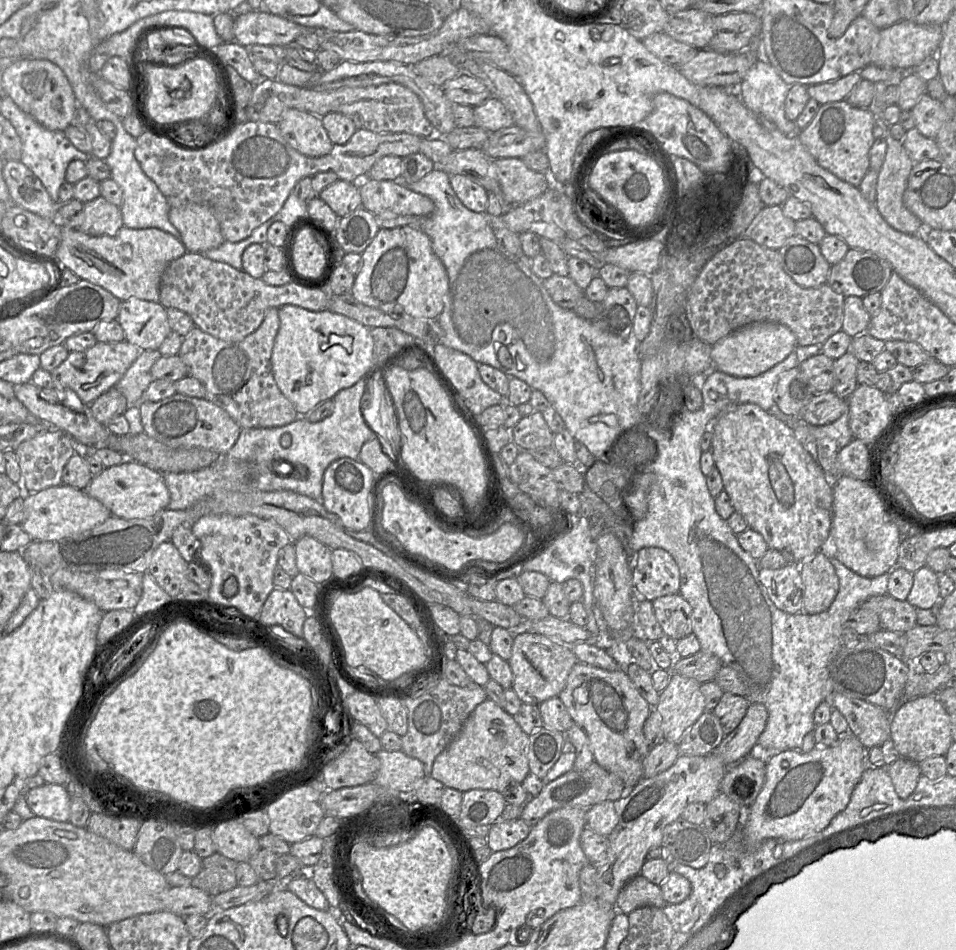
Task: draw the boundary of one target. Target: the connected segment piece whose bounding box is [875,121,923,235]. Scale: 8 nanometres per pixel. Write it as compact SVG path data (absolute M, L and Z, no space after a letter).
M881 121L881 127L885 131L884 139L887 142L887 151L881 169L878 172L876 207L884 220L895 230L909 235L920 234L923 230L921 221L903 203L903 194L907 187L908 177L915 163L908 156L902 142L894 139L889 134L889 127L891 126Z

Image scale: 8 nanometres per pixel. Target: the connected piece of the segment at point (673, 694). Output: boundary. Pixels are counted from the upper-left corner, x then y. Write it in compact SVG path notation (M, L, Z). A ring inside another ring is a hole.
M678 674L670 676L670 682L660 693L659 702L654 708L661 715L665 740L678 744L686 731L705 712L705 698L700 686L701 684L693 678Z

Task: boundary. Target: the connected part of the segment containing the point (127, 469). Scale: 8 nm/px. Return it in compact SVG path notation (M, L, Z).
M129 459L119 465L105 468L92 478L85 490L91 497L100 501L111 515L124 519L151 517L166 509L170 502L170 493L163 473Z

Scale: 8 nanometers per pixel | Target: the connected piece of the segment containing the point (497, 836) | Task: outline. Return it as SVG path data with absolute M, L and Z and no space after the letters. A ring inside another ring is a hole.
M520 818L511 821L497 821L490 826L487 846L492 852L510 849L529 835L531 827Z

